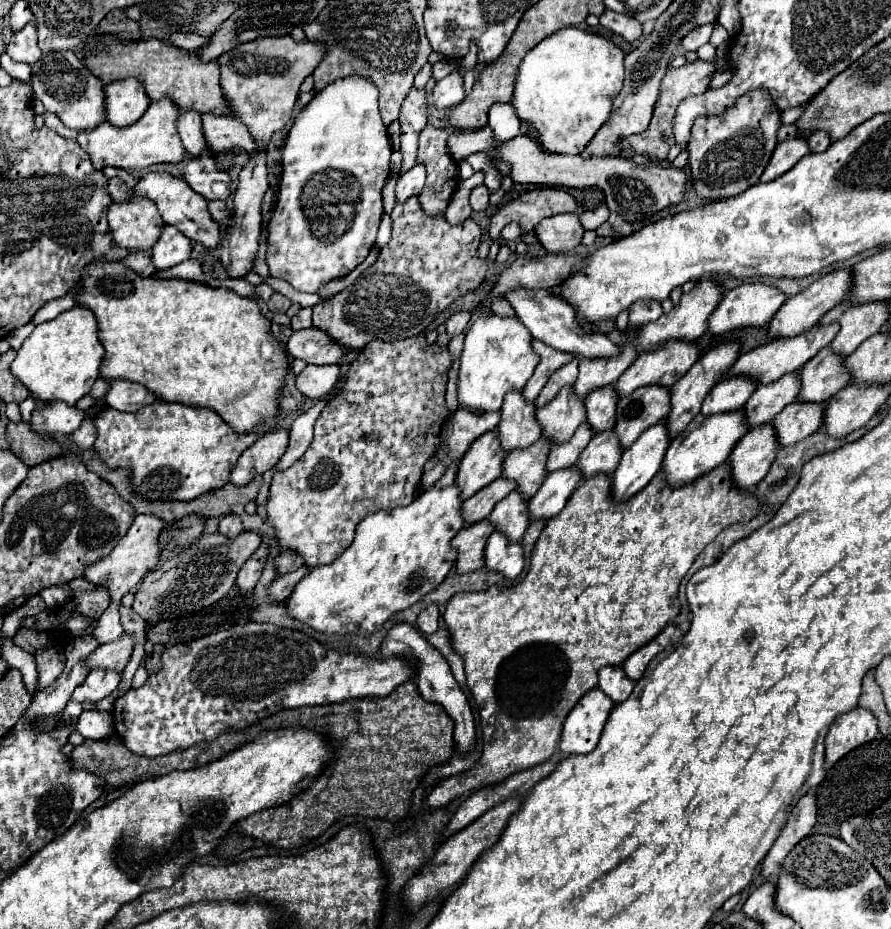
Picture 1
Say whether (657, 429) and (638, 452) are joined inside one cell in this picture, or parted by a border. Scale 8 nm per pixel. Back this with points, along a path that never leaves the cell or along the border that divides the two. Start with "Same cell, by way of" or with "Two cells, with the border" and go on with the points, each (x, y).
Same cell, by way of (647, 441)

